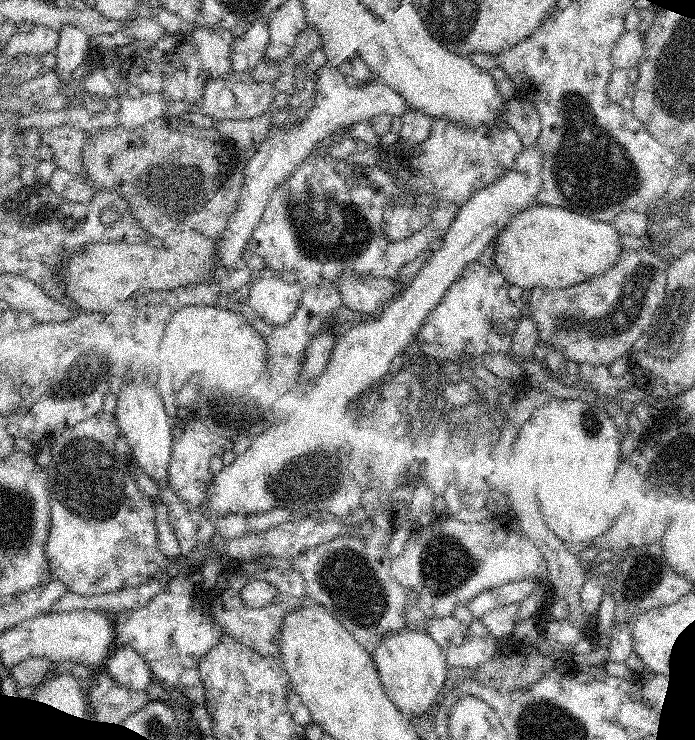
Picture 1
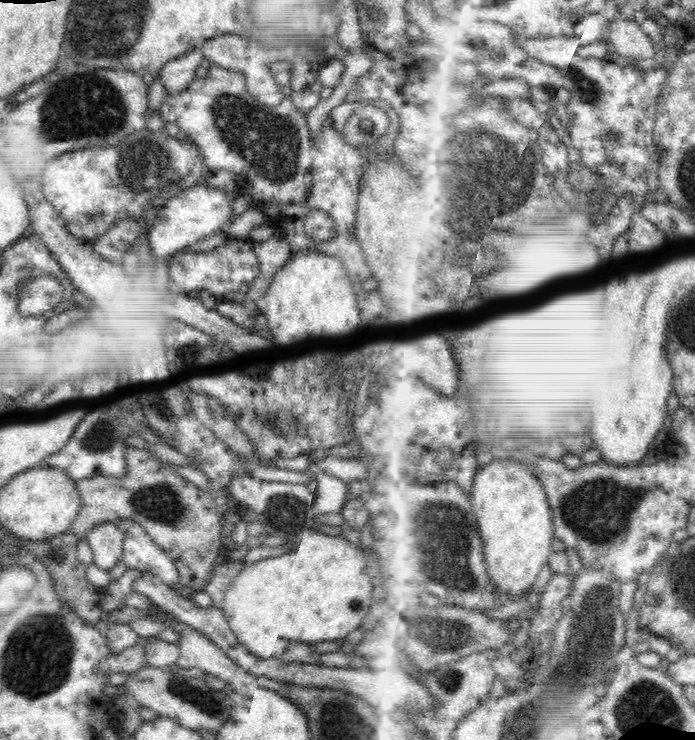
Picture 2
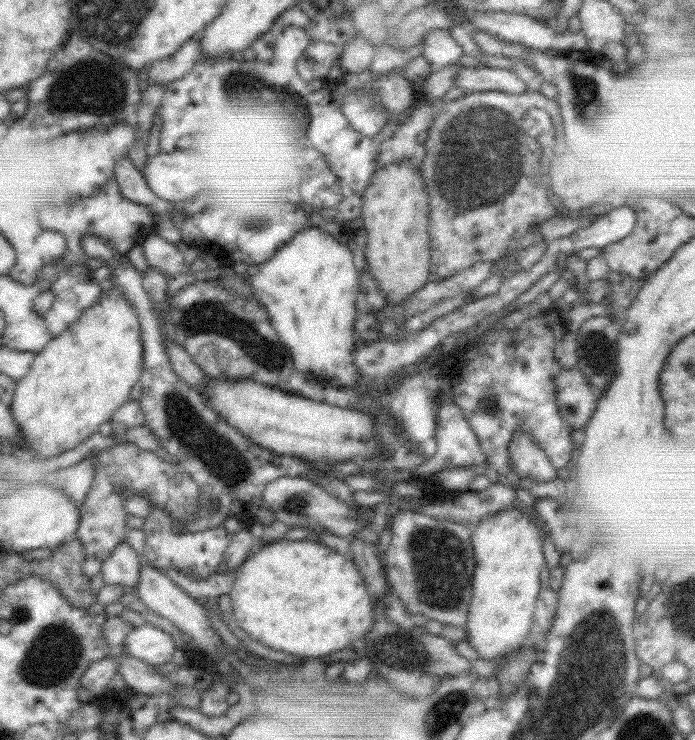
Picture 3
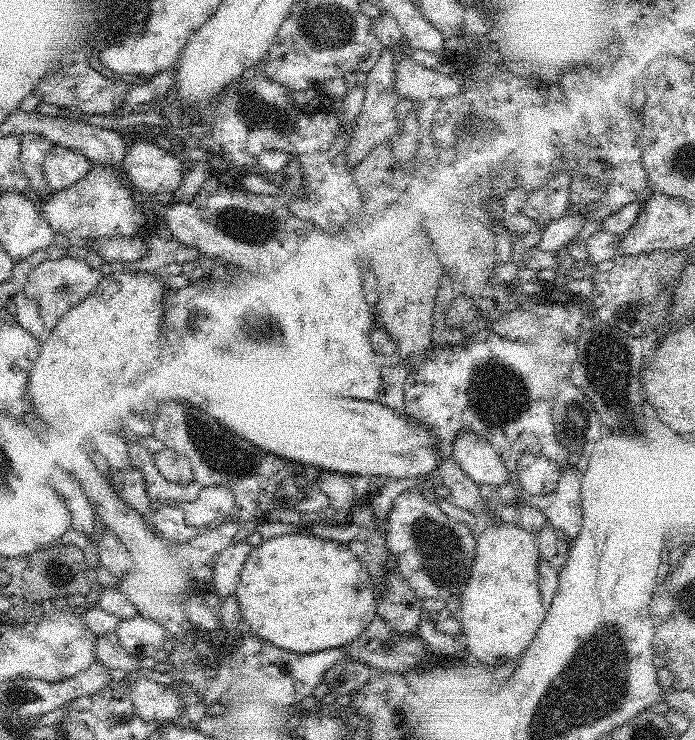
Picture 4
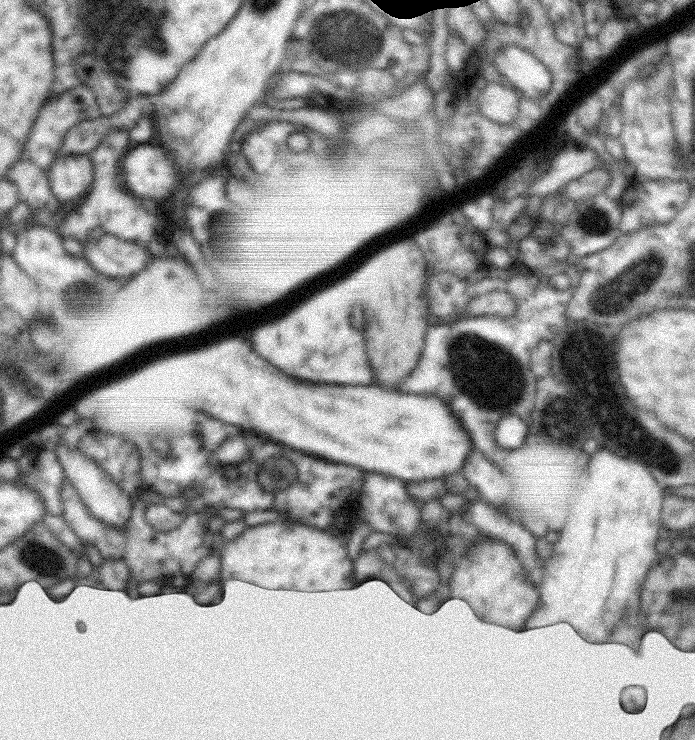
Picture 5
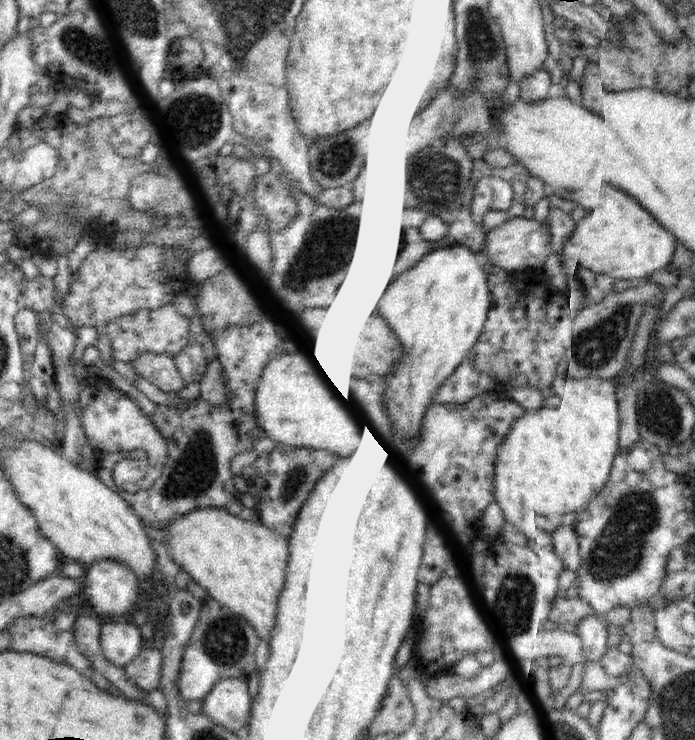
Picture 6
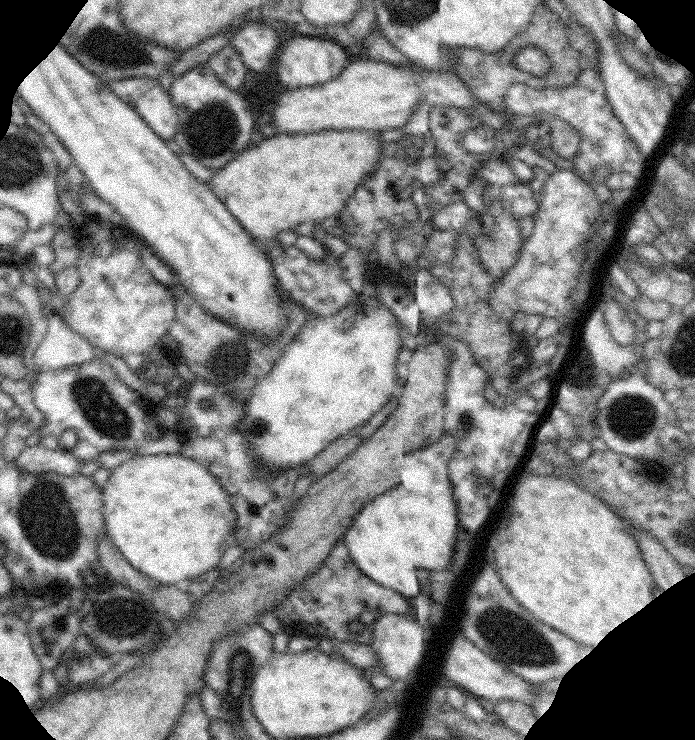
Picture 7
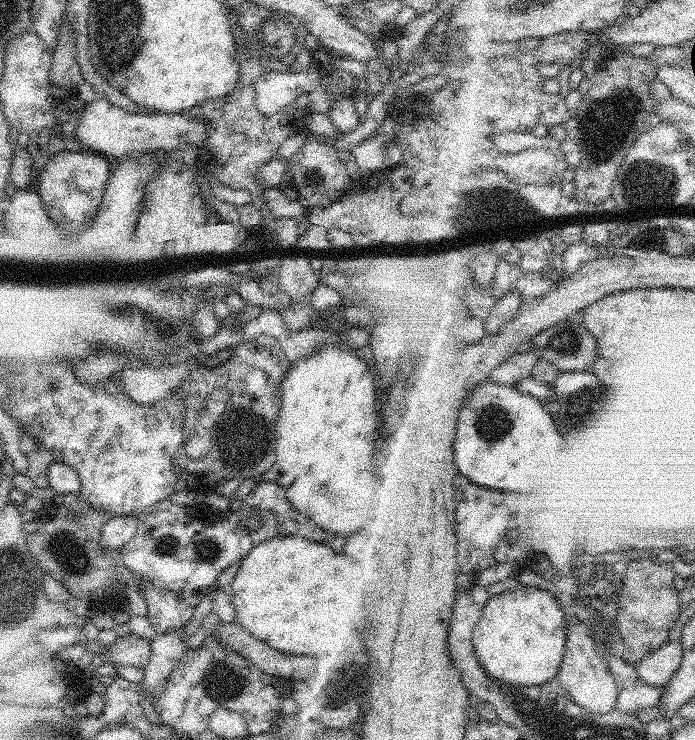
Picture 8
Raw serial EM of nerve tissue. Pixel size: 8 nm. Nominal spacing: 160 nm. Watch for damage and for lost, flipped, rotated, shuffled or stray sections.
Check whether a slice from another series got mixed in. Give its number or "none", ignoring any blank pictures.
none

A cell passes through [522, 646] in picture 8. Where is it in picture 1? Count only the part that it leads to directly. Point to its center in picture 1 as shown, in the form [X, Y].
[548, 246]

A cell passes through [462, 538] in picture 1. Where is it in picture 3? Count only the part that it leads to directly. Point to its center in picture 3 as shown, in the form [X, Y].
[123, 471]

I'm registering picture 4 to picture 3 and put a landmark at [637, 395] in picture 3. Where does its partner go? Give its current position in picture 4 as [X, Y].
[643, 391]

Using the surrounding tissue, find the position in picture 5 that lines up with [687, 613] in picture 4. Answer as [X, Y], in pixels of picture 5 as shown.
[678, 612]

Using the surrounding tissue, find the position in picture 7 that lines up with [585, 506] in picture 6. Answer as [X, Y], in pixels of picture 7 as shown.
[100, 504]

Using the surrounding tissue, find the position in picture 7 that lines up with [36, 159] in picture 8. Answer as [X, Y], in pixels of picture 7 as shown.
[290, 8]

